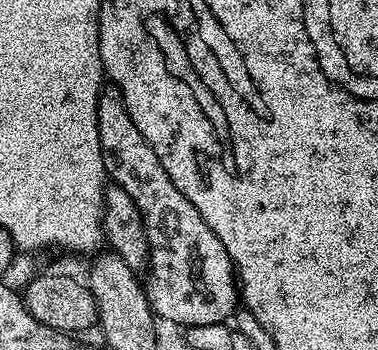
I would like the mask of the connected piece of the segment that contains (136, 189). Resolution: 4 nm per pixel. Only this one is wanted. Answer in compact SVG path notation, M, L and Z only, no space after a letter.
M116 88L102 89L97 101L97 123L106 175L116 186L123 188L131 200L135 200L135 208L139 208L139 216L143 216L143 228L147 232L149 245L149 279L146 277L143 285L154 315L163 321L174 321L182 328L228 323L239 306L239 279L231 256L227 256L227 248L223 248L219 236L215 236L203 216L199 216L195 204L191 204L191 200L175 188L163 164L159 164L159 156L155 156L151 144L147 144L147 140L143 140L143 132L135 128L135 120L131 120L131 112L127 112L127 104L123 104L123 96Z

